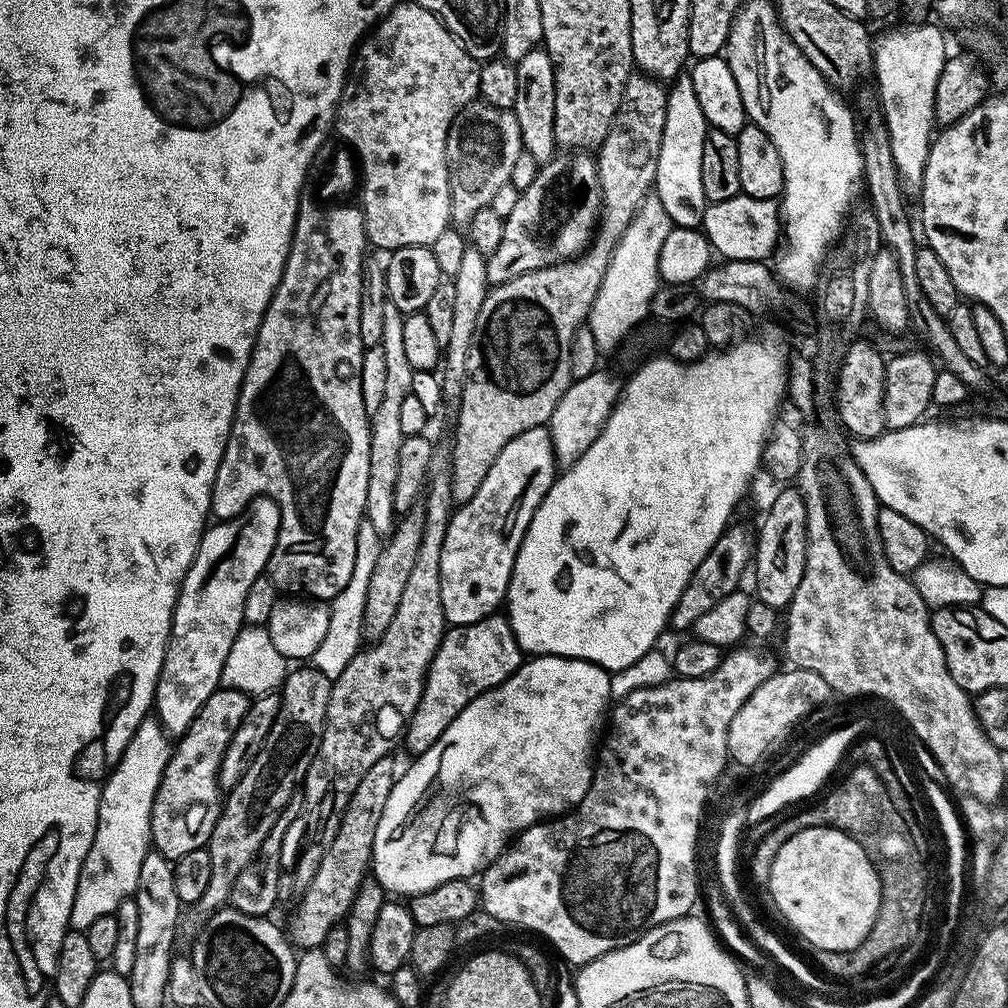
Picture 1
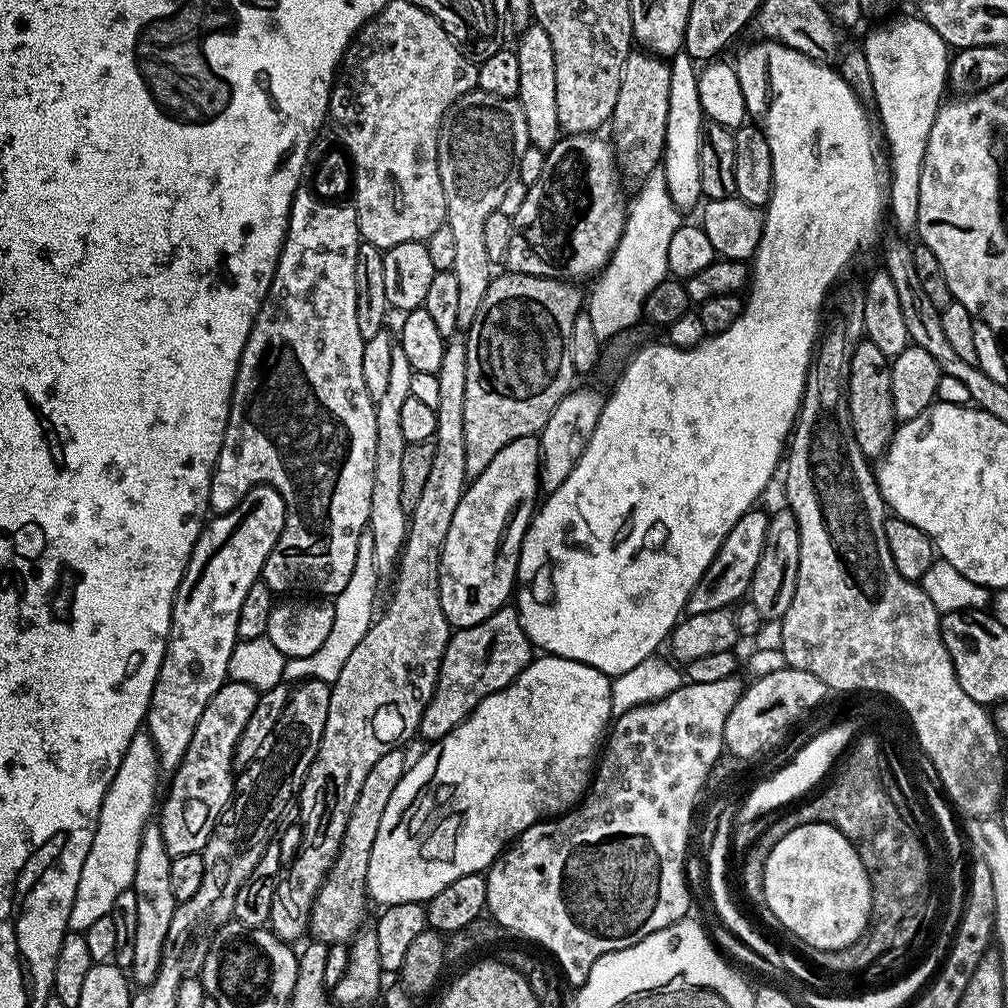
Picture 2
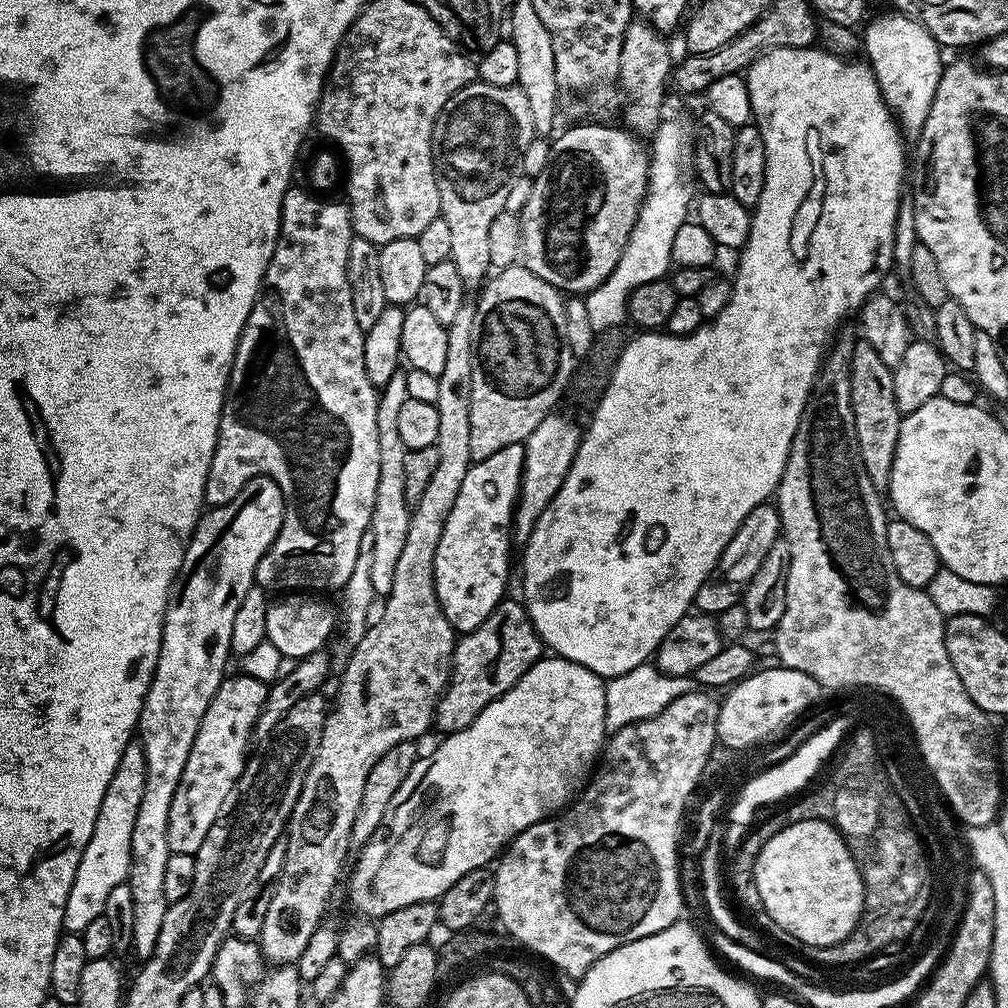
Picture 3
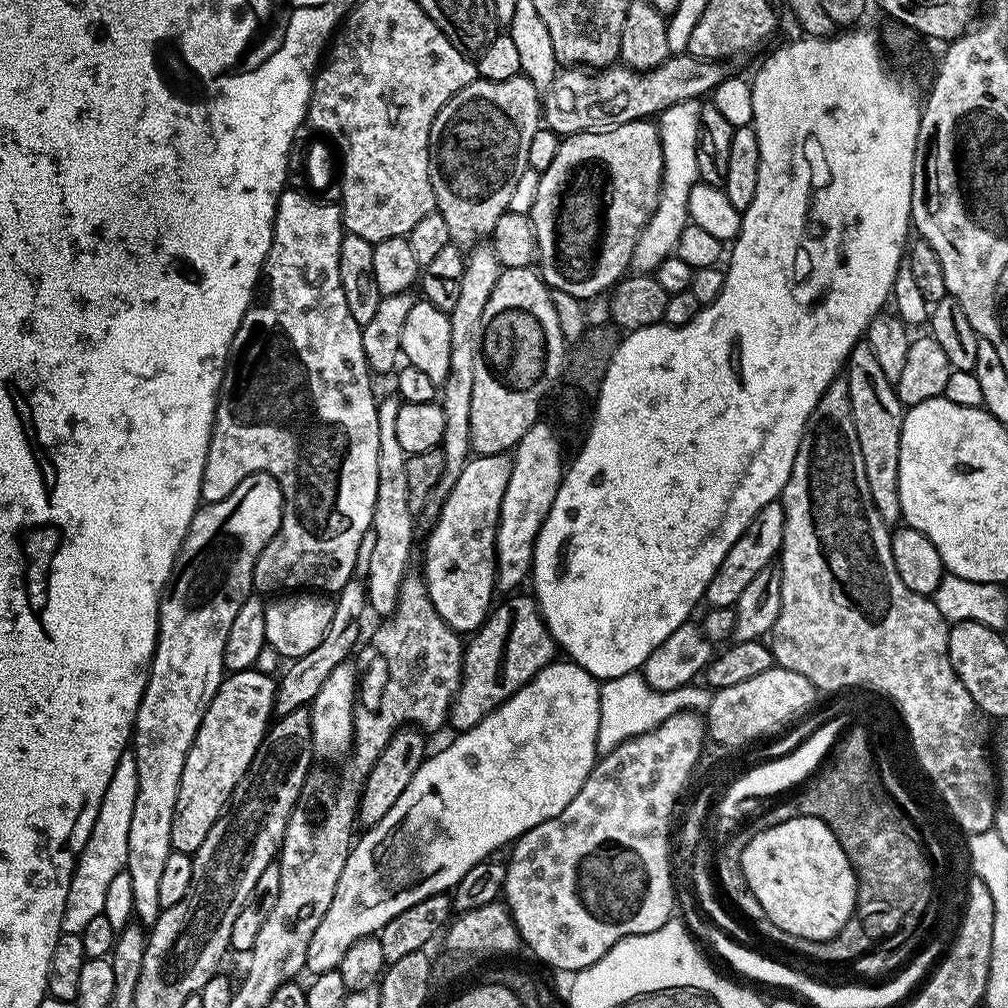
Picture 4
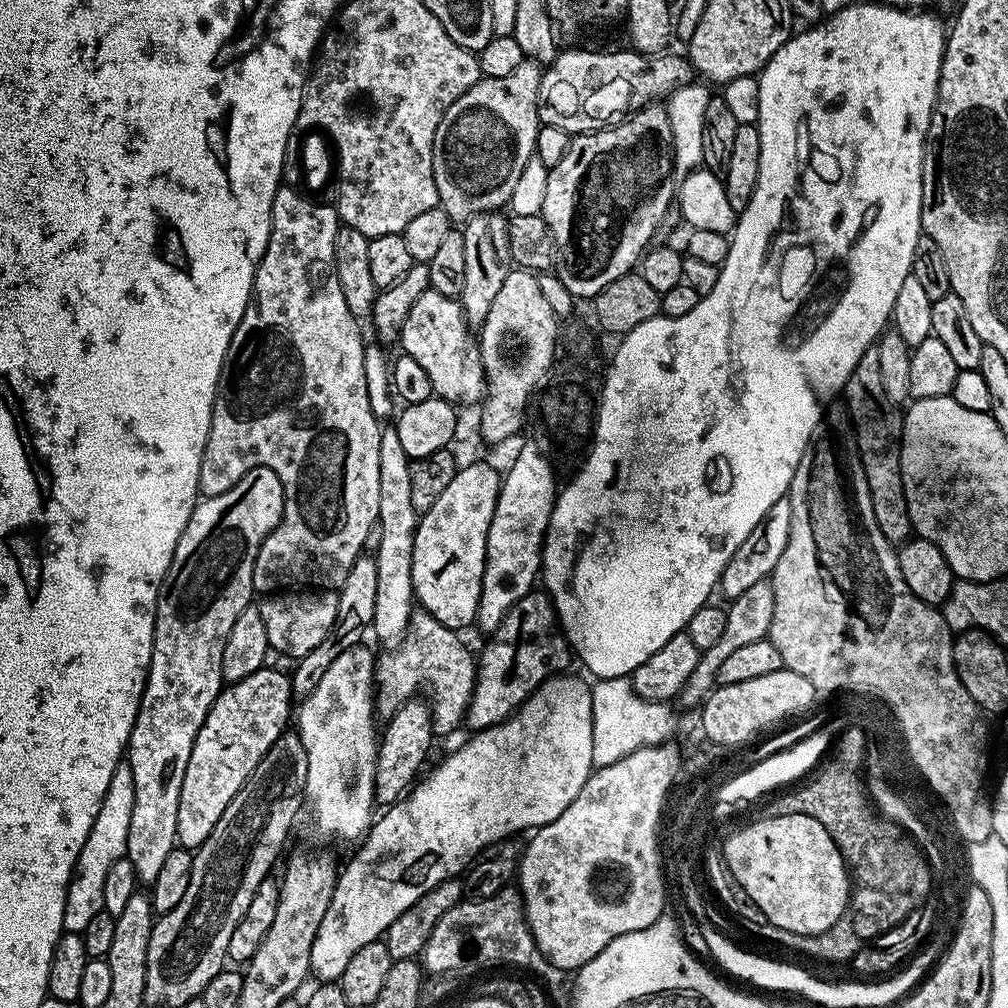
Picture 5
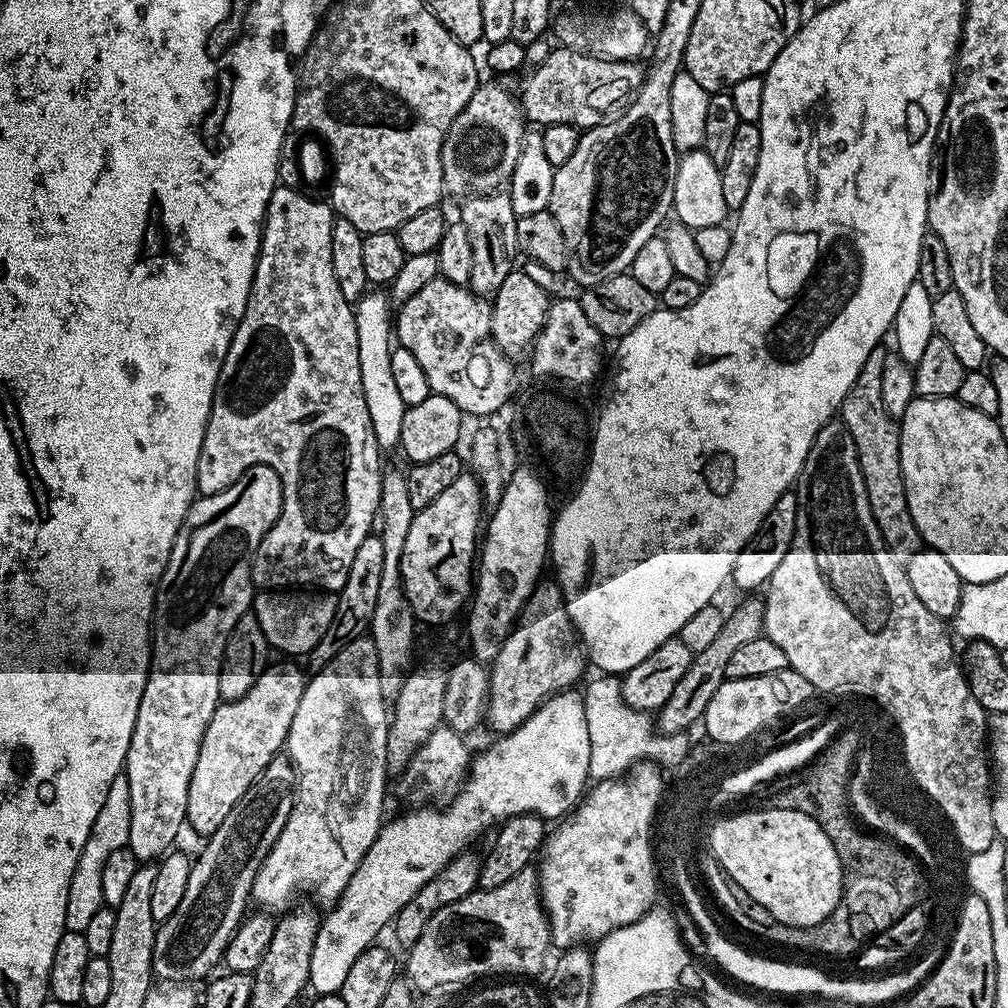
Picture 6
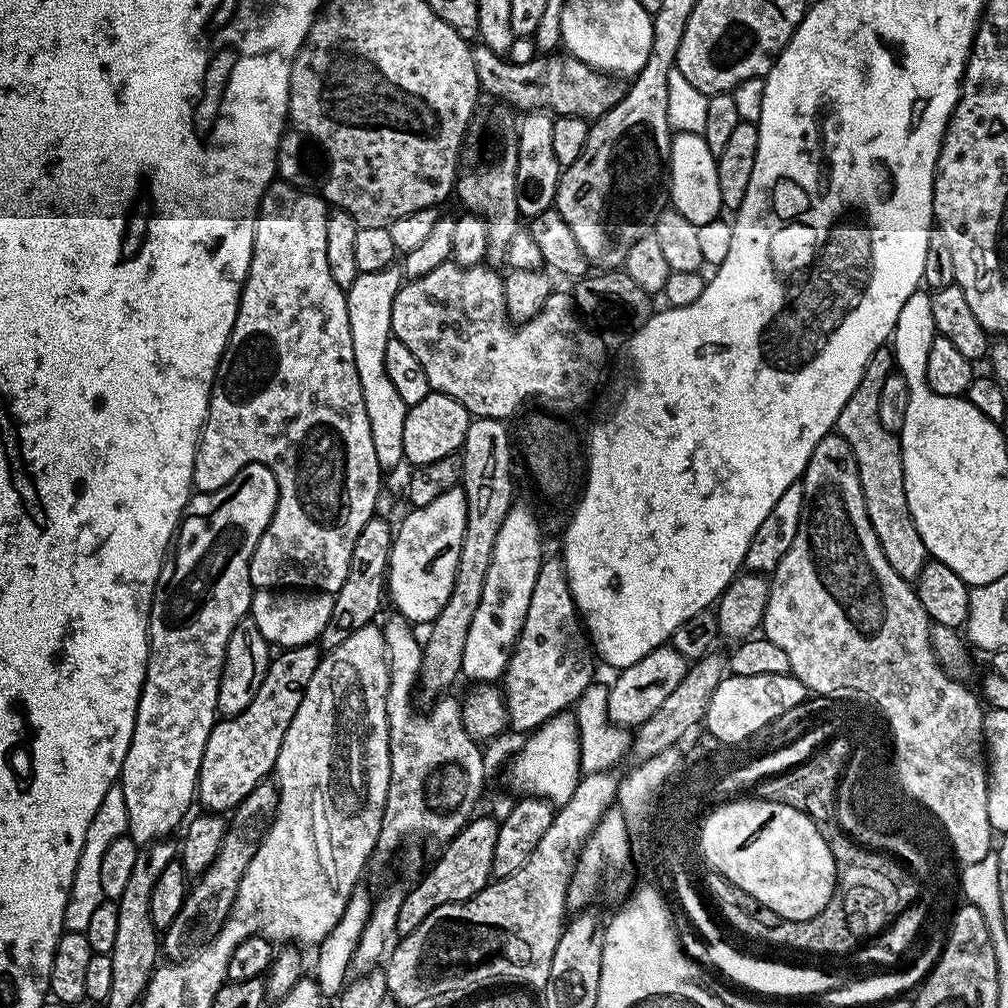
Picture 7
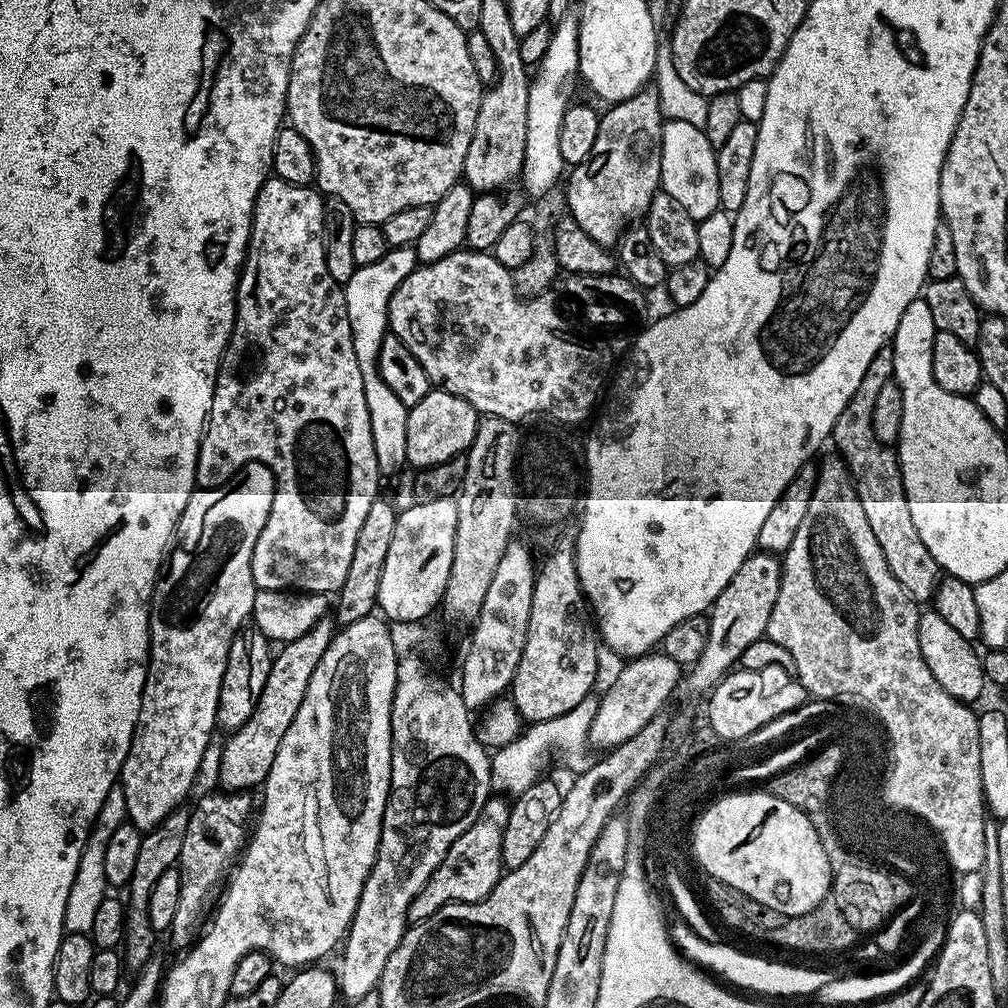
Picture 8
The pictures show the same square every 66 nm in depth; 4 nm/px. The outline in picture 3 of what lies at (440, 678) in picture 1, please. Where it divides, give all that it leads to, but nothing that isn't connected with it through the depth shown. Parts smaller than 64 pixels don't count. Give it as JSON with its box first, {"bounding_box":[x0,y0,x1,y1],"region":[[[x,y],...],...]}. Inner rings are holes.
{"bounding_box":[435,598,541,734],"region":[[[505,598],[501,600],[500,604],[486,618],[486,622],[482,622],[482,626],[463,633],[457,639],[456,649],[452,655],[452,670],[448,674],[448,684],[444,688],[444,693],[440,695],[440,701],[436,707],[435,731],[447,734],[466,730],[466,726],[470,726],[470,722],[474,722],[474,718],[478,718],[478,714],[482,714],[482,710],[486,710],[486,706],[490,706],[490,702],[494,702],[502,694],[506,694],[506,690],[514,687],[518,678],[522,678],[522,674],[526,674],[526,670],[530,670],[530,666],[534,666],[541,656],[540,638],[534,630],[527,608],[519,599]]]}

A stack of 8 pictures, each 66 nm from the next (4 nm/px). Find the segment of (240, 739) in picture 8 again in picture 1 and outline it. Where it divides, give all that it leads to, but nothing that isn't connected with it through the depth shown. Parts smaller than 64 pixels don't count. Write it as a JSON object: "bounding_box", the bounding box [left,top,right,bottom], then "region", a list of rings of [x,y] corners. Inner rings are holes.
{"bounding_box":[150,687,250,861],"region":[[[219,687],[198,710],[194,722],[176,741],[172,750],[172,757],[166,762],[166,770],[162,774],[162,782],[158,786],[158,794],[154,798],[154,806],[150,814],[150,841],[155,851],[161,852],[166,859],[175,861],[182,858],[182,854],[190,854],[190,850],[205,847],[212,837],[212,831],[217,818],[222,811],[222,789],[218,782],[218,770],[222,762],[222,754],[226,754],[226,746],[230,738],[234,738],[234,730],[238,730],[238,722],[246,718],[250,698],[244,692],[233,688]]]}

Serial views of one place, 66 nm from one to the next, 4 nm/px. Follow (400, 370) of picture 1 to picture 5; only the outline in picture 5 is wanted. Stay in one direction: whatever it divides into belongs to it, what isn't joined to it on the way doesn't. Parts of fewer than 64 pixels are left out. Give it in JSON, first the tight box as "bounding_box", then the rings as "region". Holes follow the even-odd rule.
{"bounding_box":[370,426,418,646],"region":[[[388,426],[383,429],[380,433],[380,449],[378,450],[378,514],[376,515],[376,522],[378,525],[378,536],[380,532],[380,541],[376,544],[374,549],[374,555],[376,558],[376,565],[378,566],[378,598],[374,602],[374,618],[372,619],[370,628],[378,639],[384,643],[384,646],[394,646],[401,638],[406,634],[406,626],[410,622],[414,611],[414,593],[412,591],[412,555],[414,554],[414,534],[416,533],[416,525],[418,523],[418,514],[414,510],[410,499],[410,461],[406,450],[402,450],[402,442],[398,442],[398,434],[396,433],[395,427]]]}

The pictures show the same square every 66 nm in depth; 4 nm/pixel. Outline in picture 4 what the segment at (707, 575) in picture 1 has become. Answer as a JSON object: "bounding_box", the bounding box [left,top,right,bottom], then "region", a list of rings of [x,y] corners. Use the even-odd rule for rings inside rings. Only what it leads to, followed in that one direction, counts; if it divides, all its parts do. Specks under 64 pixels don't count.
{"bounding_box":[704,500,784,608],"region":[[[772,500],[750,522],[747,530],[740,535],[738,542],[730,546],[726,558],[722,558],[722,566],[710,578],[710,586],[706,586],[704,600],[714,608],[730,608],[742,598],[742,590],[758,574],[758,570],[769,567],[779,557],[780,548],[784,544],[784,505],[780,500]]]}

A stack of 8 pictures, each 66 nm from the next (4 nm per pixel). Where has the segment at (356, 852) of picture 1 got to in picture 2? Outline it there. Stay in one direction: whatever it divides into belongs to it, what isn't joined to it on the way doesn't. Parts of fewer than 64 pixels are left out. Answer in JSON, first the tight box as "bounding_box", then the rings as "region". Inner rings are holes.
{"bounding_box":[308,747,410,945],"region":[[[403,747],[390,750],[382,754],[382,758],[374,762],[374,766],[370,766],[370,774],[366,774],[366,782],[358,794],[358,802],[354,802],[354,810],[350,810],[346,834],[342,834],[340,853],[314,898],[308,923],[313,929],[320,928],[319,939],[325,945],[351,941],[361,924],[365,923],[364,903],[369,903],[370,900],[367,890],[370,852],[374,847],[374,838],[378,838],[378,826],[382,826],[382,813],[390,802],[390,794],[394,794],[394,786],[402,782],[404,772],[408,769],[410,760],[409,757],[404,757],[404,751]]]}

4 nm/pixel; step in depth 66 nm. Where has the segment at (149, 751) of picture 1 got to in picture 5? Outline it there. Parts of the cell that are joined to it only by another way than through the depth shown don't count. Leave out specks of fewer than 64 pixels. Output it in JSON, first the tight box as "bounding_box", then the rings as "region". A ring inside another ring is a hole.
{"bounding_box":[64,762,134,934],"region":[[[121,762],[114,770],[114,778],[110,778],[110,786],[106,786],[106,798],[102,798],[102,806],[98,806],[98,818],[94,818],[90,826],[90,834],[84,843],[85,853],[88,854],[76,859],[76,870],[72,873],[66,894],[64,932],[82,934],[86,925],[94,919],[94,914],[105,911],[106,874],[114,862],[124,858],[128,851],[130,814],[134,814],[134,774],[127,762]],[[91,852],[104,852],[104,856],[91,856]]]}

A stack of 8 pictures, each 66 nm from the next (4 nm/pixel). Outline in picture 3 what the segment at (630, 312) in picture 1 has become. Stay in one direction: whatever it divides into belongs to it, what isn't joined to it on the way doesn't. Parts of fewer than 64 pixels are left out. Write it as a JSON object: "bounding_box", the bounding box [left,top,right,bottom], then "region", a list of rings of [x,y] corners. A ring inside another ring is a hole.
{"bounding_box":[583,117,696,334],"region":[[[665,117],[658,130],[652,134],[651,140],[647,194],[638,210],[634,230],[630,230],[626,250],[622,250],[622,258],[618,258],[618,266],[614,266],[610,278],[606,278],[606,282],[602,282],[593,292],[583,297],[587,316],[596,334],[624,324],[628,320],[628,299],[630,294],[634,294],[634,290],[638,290],[638,286],[646,286],[646,282],[663,280],[669,275],[673,267],[674,237],[682,225],[689,223],[690,220],[696,184],[691,179],[691,171],[689,169],[683,171],[682,166],[689,167],[694,160],[691,123],[682,118]]]}

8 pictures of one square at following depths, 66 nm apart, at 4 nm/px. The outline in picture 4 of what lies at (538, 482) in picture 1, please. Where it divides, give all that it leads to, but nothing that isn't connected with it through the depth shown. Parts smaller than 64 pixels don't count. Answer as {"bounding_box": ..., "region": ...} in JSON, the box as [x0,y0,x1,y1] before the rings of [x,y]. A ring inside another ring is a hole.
{"bounding_box":[422,452,512,634],"region":[[[495,452],[489,456],[473,455],[465,464],[462,474],[458,474],[458,482],[444,499],[444,505],[436,523],[431,525],[428,541],[424,544],[424,568],[422,575],[430,602],[434,602],[434,610],[451,626],[455,632],[471,634],[488,619],[493,607],[492,595],[497,595],[496,587],[496,527],[500,525],[500,507],[502,494],[506,494],[506,486],[510,482],[512,469],[511,455]]]}

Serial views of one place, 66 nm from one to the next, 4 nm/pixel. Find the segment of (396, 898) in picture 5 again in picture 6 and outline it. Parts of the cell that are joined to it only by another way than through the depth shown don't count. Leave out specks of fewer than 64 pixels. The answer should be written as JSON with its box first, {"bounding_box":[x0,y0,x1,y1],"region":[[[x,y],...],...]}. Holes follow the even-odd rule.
{"bounding_box":[308,690,590,994],"region":[[[569,690],[558,692],[544,703],[518,730],[501,735],[497,744],[492,744],[480,757],[471,761],[467,780],[460,793],[452,802],[444,807],[420,806],[408,810],[405,816],[397,820],[389,819],[374,838],[370,850],[362,858],[362,862],[354,870],[346,890],[337,898],[336,903],[323,913],[320,928],[314,938],[314,950],[310,954],[310,974],[308,983],[320,994],[339,993],[350,966],[363,951],[377,943],[376,935],[387,929],[392,921],[430,882],[430,878],[440,876],[443,868],[467,846],[471,840],[476,840],[487,828],[495,829],[497,825],[512,816],[534,813],[543,816],[545,821],[559,821],[567,817],[579,805],[586,792],[590,777],[590,735],[587,729],[584,698],[579,691]]]}

